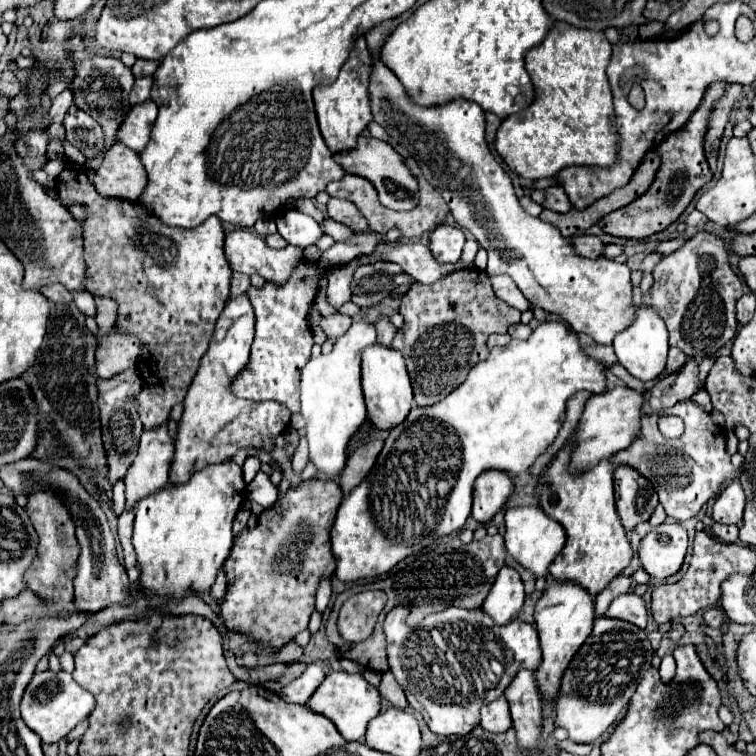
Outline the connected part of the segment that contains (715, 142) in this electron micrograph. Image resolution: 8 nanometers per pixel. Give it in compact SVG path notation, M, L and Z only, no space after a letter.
M734 83L726 87L726 93L722 99L718 99L710 125L708 125L708 133L706 133L706 141L704 141L704 151L706 151L706 159L710 163L710 169L716 173L716 159L718 159L718 147L720 147L720 139L724 133L724 127L728 123L730 111L736 103L736 99L742 95L742 85Z

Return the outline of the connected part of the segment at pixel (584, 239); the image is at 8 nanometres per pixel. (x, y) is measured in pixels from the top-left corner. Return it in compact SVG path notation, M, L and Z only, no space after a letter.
M580 235L576 237L574 241L574 247L576 247L576 253L582 255L582 257L590 257L590 259L598 259L602 257L606 245L600 241L600 237L596 235Z

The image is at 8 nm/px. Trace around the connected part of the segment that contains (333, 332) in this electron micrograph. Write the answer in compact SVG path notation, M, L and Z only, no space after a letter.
M334 313L334 315L324 317L324 319L320 321L320 327L324 329L324 333L328 335L330 341L338 339L344 331L348 331L350 325L352 325L352 319L350 319L350 317L344 317L344 315L340 315L340 313Z

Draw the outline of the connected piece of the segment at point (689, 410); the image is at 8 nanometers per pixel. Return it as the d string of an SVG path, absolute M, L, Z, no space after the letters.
M682 401L666 409L662 415L682 417L686 429L678 439L664 439L658 431L660 415L644 415L640 437L624 451L612 455L614 465L630 465L638 469L646 479L652 481L660 497L660 505L666 515L676 521L686 521L698 515L698 511L712 499L722 483L740 477L740 469L730 463L730 453L726 449L726 433L720 425L710 419L696 401Z

